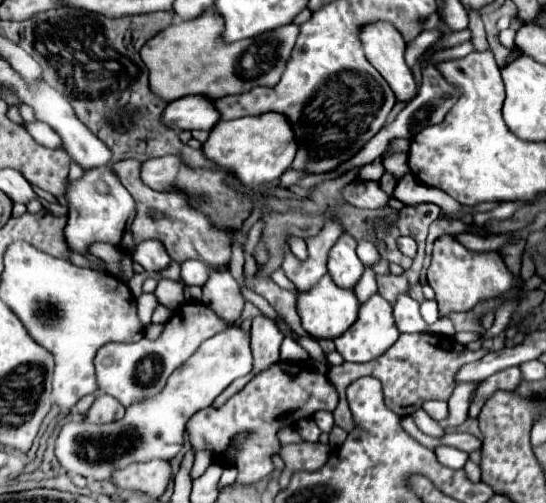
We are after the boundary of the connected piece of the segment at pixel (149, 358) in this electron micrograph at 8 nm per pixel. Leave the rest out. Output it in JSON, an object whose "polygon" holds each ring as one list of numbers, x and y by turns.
{"polygon":[[186,302,170,316,160,338,142,338,138,342,110,342,102,346,94,360,98,388,100,392,118,398,124,406,130,406,130,402,148,396,148,388,160,390,166,384,168,376,178,366,182,366,206,338,224,332,228,326,230,324,222,320,210,306,202,302]]}

